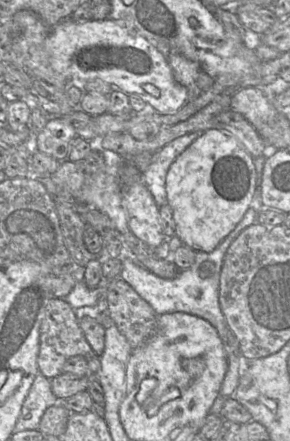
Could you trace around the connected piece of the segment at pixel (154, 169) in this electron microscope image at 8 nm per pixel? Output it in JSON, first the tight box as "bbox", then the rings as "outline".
{"bbox":[143,131,202,208],"outline":[[[199,131],[180,136],[152,154],[143,176],[159,208],[167,204],[166,177],[171,164],[201,134],[202,131]]]}

